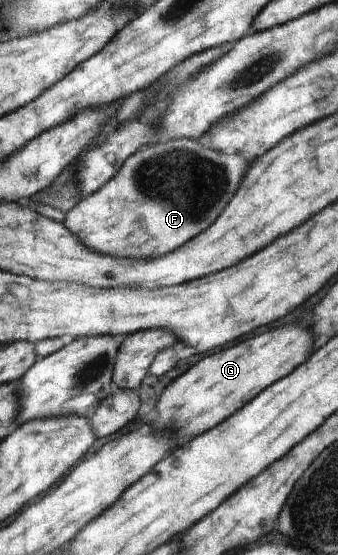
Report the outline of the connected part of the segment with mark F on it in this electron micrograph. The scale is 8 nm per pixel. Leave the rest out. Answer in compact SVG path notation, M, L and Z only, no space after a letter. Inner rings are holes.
M165 139L149 144L146 150L138 150L125 162L118 174L97 193L77 201L65 213L63 223L92 251L120 259L141 260L159 258L177 250L193 236L209 228L223 212L227 202L237 192L247 162L240 154L228 155L207 146L205 140Z

